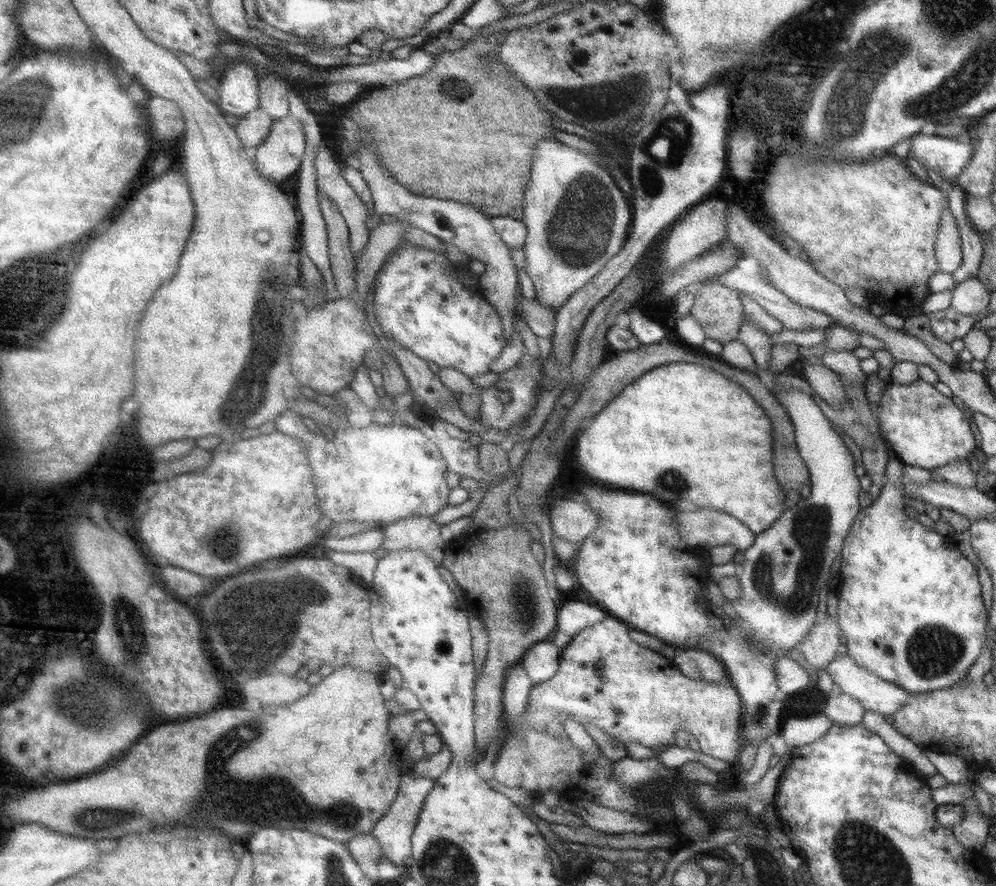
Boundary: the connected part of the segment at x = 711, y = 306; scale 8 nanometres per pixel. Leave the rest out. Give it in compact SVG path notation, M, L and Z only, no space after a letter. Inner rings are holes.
M723 284L697 286L695 302L689 314L702 325L706 338L723 346L737 340L744 324L744 309L740 301L741 291Z

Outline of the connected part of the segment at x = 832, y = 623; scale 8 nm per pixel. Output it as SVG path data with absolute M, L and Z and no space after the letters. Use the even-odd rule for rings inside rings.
M829 593L827 597L827 612L828 616L821 619L818 624L814 624L807 638L798 645L798 649L802 651L806 662L810 664L811 671L817 668L824 668L826 670L827 664L838 655L838 648L842 644L843 634L838 622L838 597Z

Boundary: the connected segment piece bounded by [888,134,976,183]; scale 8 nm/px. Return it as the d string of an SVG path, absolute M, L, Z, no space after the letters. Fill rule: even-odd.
M913 136L911 150L896 150L898 142L892 147L891 155L904 161L912 155L929 171L940 173L947 183L957 181L962 169L971 162L974 156L976 141L958 140L945 136Z

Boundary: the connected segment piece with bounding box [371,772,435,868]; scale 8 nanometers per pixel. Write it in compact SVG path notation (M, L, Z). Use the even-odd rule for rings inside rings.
M406 772L401 774L401 783L397 794L397 799L388 812L382 816L381 820L374 825L371 834L378 840L378 844L382 846L383 853L394 864L404 868L403 860L408 856L413 856L412 836L414 835L418 816L424 807L424 800L428 793L433 789L434 779L418 779L415 774Z

